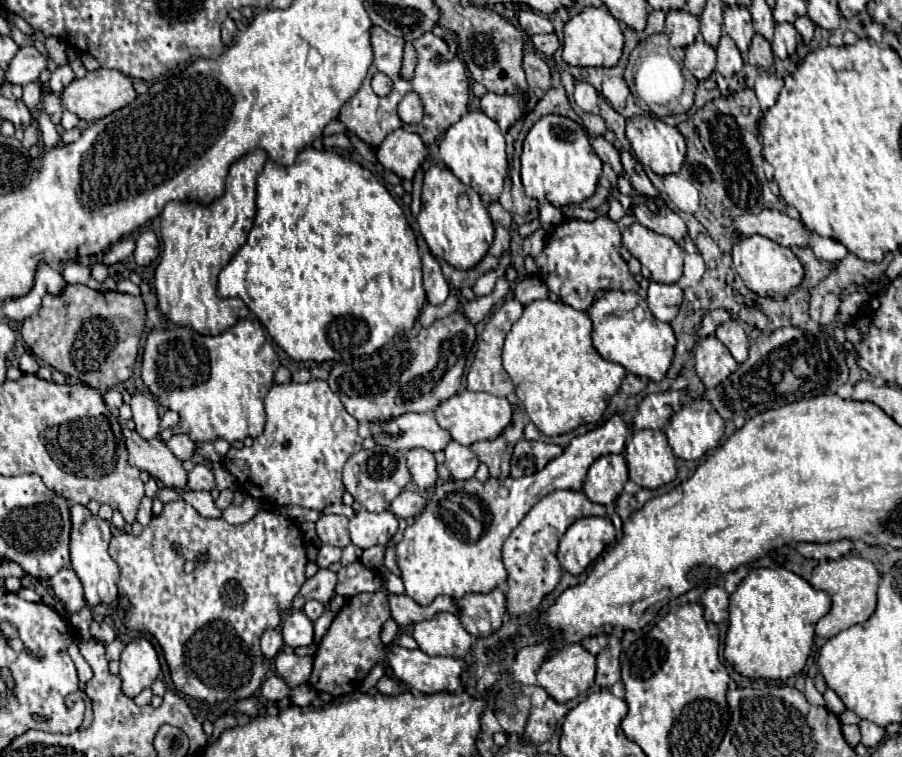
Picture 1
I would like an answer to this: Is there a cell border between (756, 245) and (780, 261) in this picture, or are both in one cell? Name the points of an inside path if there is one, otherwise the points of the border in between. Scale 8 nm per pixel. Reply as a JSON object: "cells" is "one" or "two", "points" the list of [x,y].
{"cells":"one","points":[[765,249]]}

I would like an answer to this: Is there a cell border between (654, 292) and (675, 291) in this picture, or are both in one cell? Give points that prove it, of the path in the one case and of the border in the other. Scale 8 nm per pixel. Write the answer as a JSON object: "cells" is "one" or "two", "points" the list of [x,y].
{"cells":"one","points":[[654,302]]}

